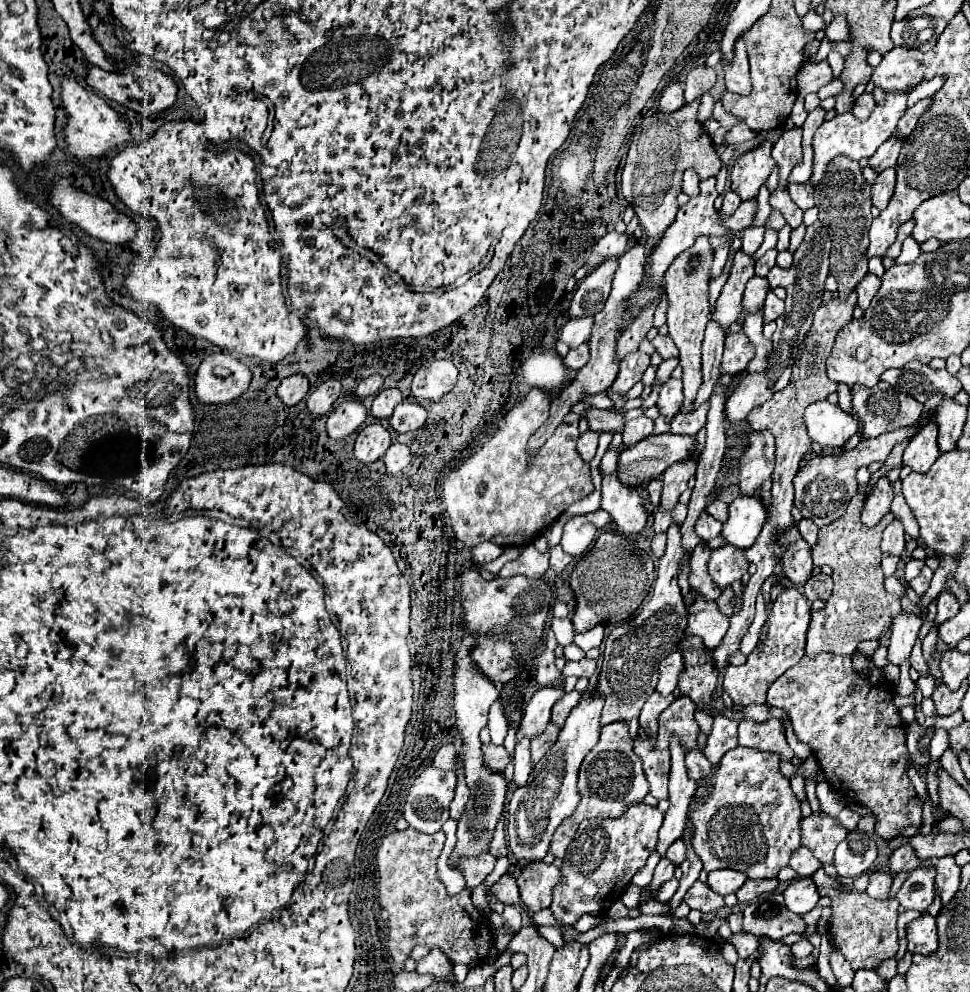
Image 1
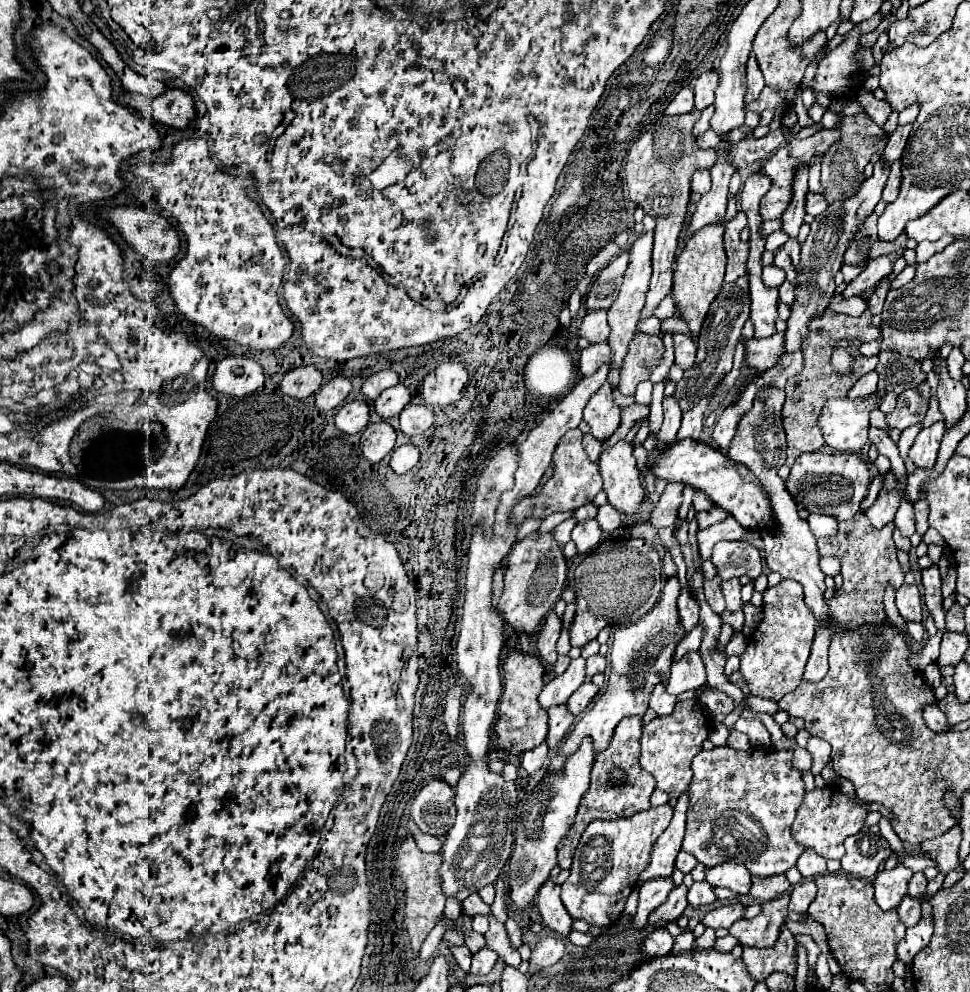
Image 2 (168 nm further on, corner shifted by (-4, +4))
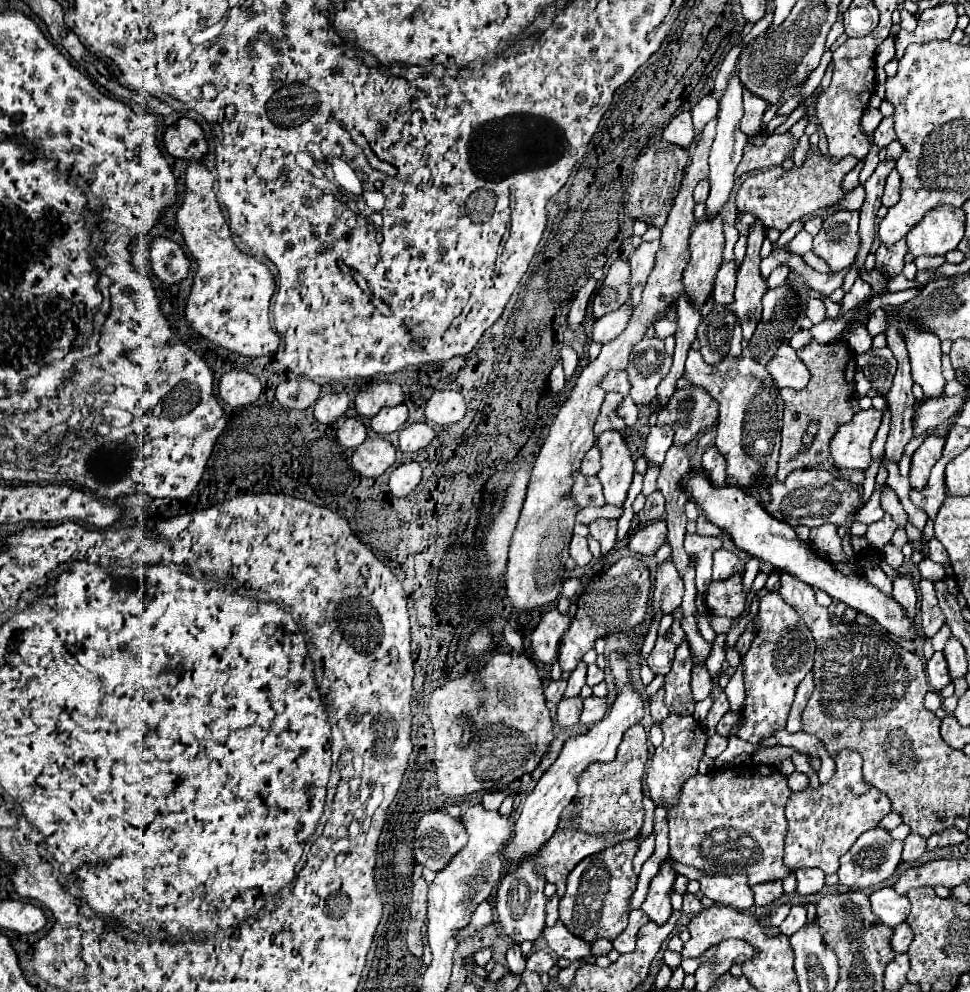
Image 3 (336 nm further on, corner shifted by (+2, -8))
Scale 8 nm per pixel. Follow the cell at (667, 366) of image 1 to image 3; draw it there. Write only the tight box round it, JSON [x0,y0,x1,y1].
[642,467,658,495]

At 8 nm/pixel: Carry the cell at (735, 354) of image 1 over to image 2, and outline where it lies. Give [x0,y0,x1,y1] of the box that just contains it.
[744,333,784,371]

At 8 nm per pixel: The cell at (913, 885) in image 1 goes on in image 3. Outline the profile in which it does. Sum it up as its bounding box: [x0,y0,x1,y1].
[892,923,914,953]

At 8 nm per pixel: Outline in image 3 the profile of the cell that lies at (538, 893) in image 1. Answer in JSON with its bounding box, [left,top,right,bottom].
[544,921,596,965]

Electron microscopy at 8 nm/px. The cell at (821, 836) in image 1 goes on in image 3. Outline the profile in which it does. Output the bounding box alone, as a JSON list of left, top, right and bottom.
[784,751,892,873]

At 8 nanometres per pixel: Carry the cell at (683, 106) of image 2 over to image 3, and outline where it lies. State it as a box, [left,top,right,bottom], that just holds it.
[662,111,696,149]

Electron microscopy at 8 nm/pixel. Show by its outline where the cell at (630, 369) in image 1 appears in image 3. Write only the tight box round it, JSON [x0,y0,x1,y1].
[626,339,672,405]

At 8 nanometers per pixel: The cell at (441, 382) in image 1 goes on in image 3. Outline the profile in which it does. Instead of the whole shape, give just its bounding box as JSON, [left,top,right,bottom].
[426,391,466,425]

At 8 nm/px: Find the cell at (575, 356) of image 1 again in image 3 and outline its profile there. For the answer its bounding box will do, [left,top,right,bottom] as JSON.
[602,371,630,397]

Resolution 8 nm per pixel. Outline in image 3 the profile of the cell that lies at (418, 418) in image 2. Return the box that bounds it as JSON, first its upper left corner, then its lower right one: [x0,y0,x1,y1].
[400,423,436,453]

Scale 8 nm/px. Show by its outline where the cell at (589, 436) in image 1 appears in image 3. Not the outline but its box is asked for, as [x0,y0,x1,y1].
[582,447,600,475]

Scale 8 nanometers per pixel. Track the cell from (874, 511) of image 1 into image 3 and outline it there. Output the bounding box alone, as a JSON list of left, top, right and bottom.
[866,515,898,551]

